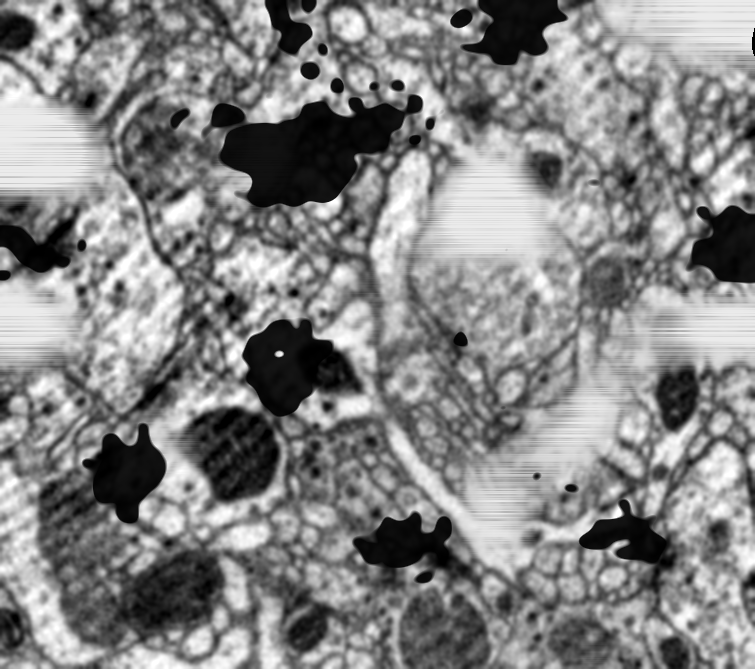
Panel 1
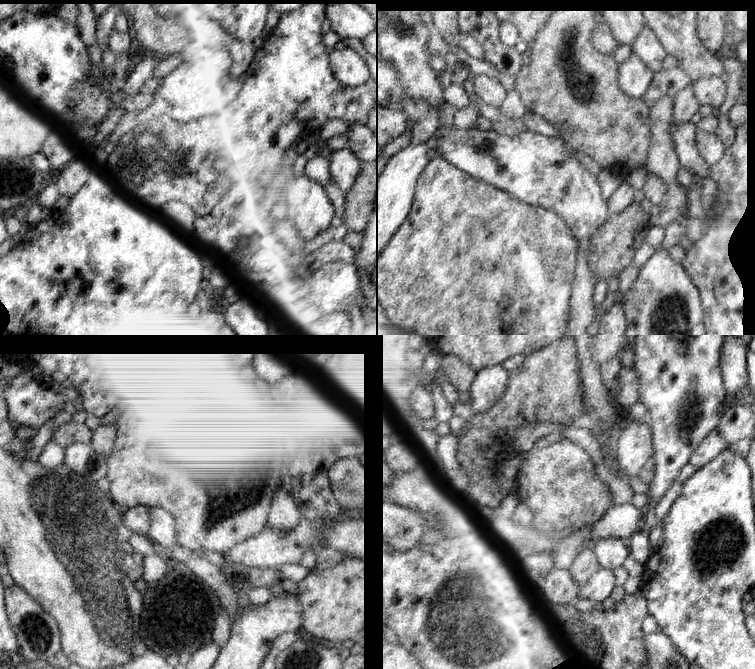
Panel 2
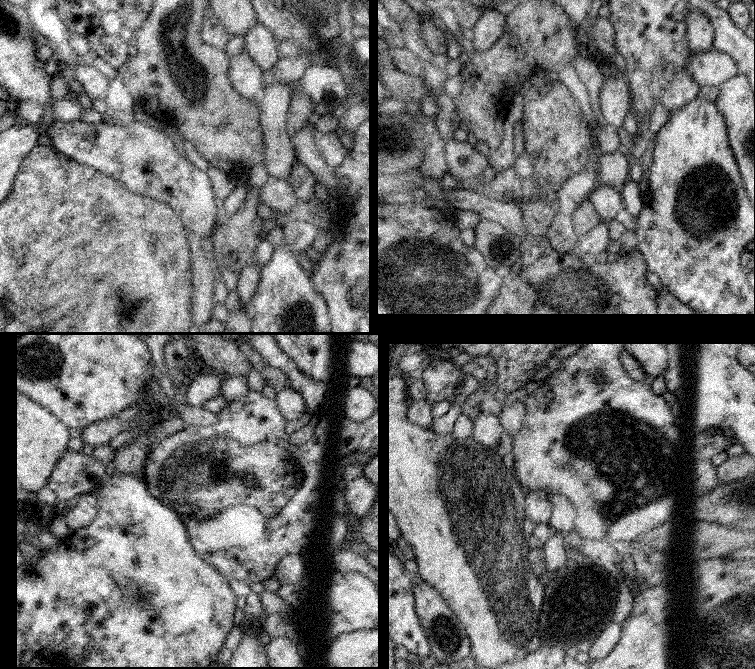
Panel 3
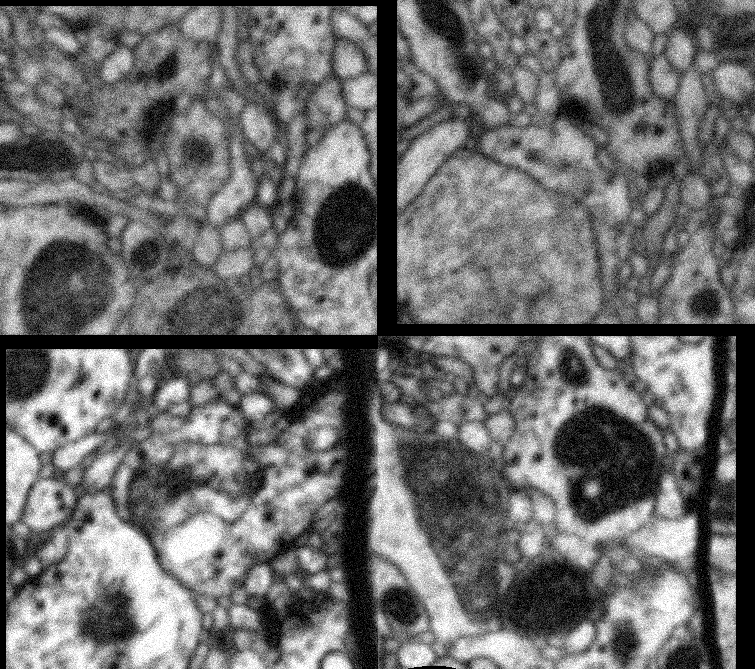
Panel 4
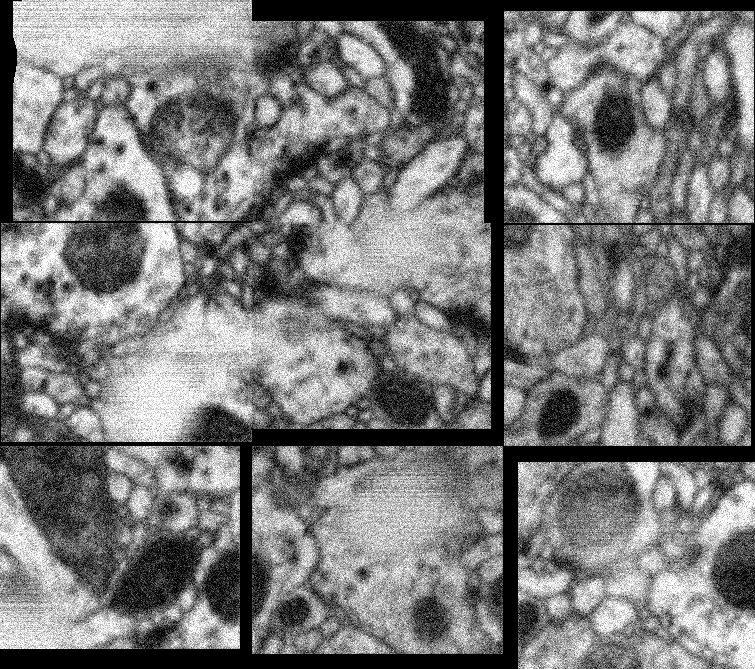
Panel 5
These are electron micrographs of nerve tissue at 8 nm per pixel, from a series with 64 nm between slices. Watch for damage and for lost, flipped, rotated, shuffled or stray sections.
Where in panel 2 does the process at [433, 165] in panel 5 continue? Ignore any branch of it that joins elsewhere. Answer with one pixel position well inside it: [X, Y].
[392, 202]

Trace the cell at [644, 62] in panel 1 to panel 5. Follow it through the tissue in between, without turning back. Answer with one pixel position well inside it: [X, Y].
[658, 107]

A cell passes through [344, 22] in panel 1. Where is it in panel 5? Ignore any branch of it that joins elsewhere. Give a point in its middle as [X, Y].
[361, 55]

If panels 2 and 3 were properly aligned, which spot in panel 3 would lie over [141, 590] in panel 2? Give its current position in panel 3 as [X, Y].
[542, 588]

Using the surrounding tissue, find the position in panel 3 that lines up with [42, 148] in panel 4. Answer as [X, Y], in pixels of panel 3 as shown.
[390, 128]

